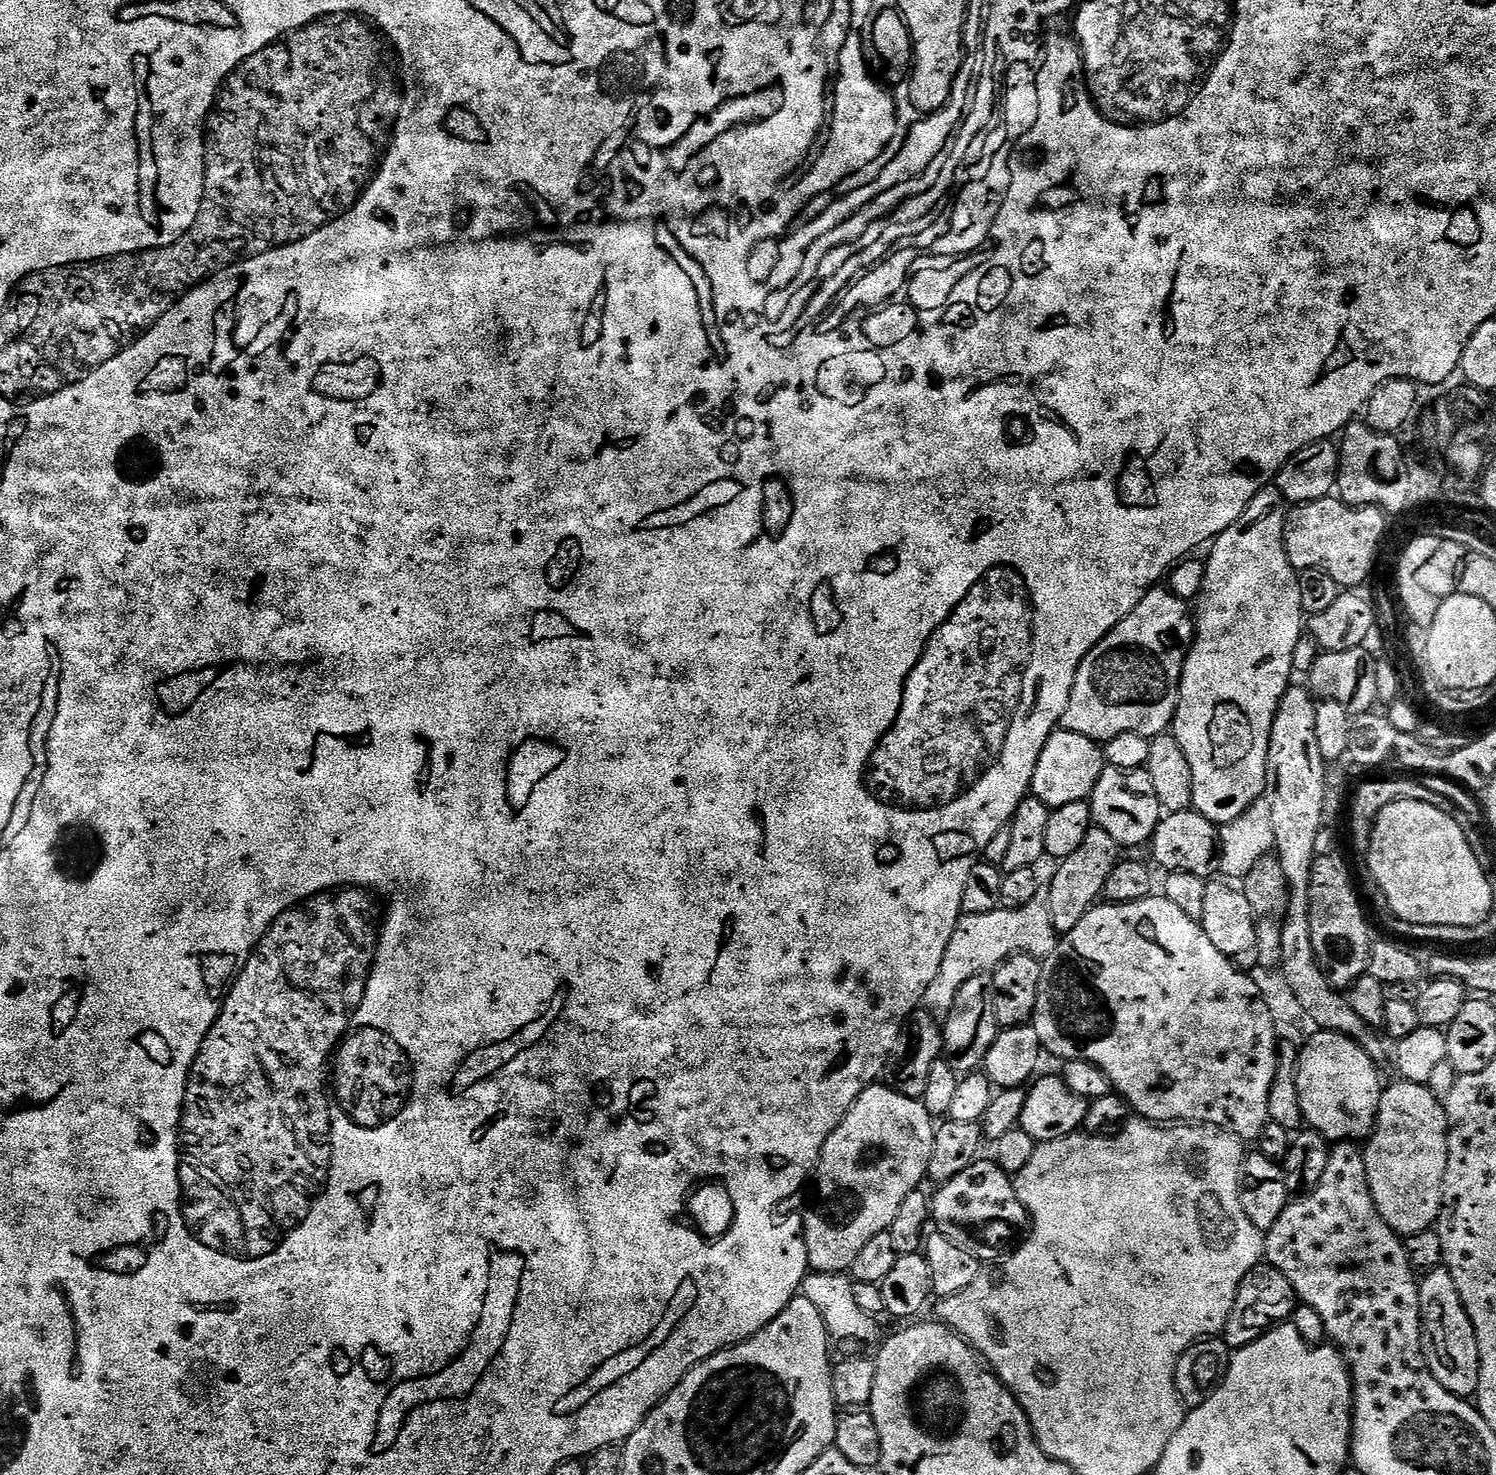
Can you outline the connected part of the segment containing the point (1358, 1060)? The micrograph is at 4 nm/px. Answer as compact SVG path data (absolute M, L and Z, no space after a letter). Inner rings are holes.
M1313 1031L1308 1045L1300 1048L1300 1065L1298 1066L1298 1102L1302 1106L1304 1124L1313 1132L1321 1132L1330 1142L1360 1142L1371 1136L1376 1126L1376 1115L1380 1109L1382 1083L1376 1073L1377 1065L1370 1059L1364 1049L1349 1036L1340 1032Z

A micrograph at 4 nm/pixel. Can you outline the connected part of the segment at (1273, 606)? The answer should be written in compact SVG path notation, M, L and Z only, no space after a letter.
M1275 486L1263 488L1255 496L1250 502L1250 506L1246 506L1242 518L1238 518L1238 522L1234 522L1234 526L1230 526L1221 536L1217 536L1211 545L1211 548L1213 547L1212 553L1206 556L1204 566L1206 578L1198 597L1198 603L1194 608L1196 638L1192 642L1192 649L1188 651L1188 657L1184 663L1184 673L1180 683L1180 701L1176 707L1176 716L1172 719L1170 732L1171 735L1176 737L1178 746L1182 746L1182 750L1186 754L1186 762L1190 762L1190 770L1194 774L1194 802L1192 808L1197 812L1201 812L1206 818L1210 818L1210 822L1214 822L1217 826L1229 824L1231 820L1238 818L1255 800L1261 799L1269 787L1268 751L1270 750L1270 730L1274 726L1274 718L1280 700L1293 683L1294 646L1298 646L1300 637L1306 628L1306 617L1302 610L1300 577L1296 569L1292 567L1284 545L1284 521L1289 511L1288 501L1280 493L1280 489Z

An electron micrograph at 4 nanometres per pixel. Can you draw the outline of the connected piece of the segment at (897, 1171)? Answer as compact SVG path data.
M877 1082L868 1088L850 1106L846 1118L826 1138L822 1146L820 1160L810 1180L812 1201L808 1209L802 1212L804 1218L804 1241L808 1266L814 1272L847 1273L854 1266L854 1258L877 1234L887 1232L894 1222L906 1194L925 1183L930 1166L930 1154L934 1154L934 1138L937 1125L933 1116L921 1101L906 1098L901 1092L895 1092L890 1086L883 1088Z

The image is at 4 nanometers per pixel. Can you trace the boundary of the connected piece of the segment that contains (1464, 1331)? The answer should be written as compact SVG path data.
M1443 1266L1423 1273L1419 1285L1420 1337L1424 1340L1424 1356L1430 1370L1434 1378L1450 1390L1450 1394L1475 1397L1480 1377L1478 1338L1474 1334L1470 1314L1466 1314L1466 1306L1462 1306L1462 1298L1458 1298L1458 1286L1454 1286L1454 1278L1450 1278L1447 1268Z

